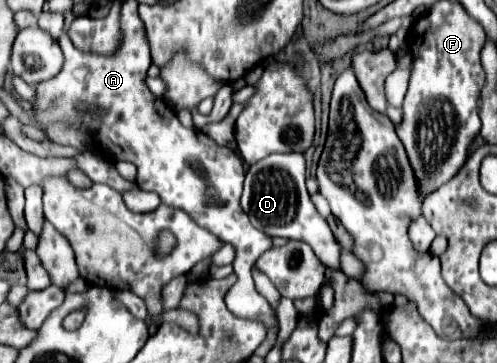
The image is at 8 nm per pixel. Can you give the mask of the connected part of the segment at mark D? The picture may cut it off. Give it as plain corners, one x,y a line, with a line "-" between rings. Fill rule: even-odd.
299,152
271,154
267,158
255,162
247,170
241,206
257,230
265,232
267,236
303,240
313,248
315,256
325,266
331,266
331,268
341,266
339,264
341,246
335,240
325,218
313,206
309,192
305,188
305,158
303,158
303,154
299,154

